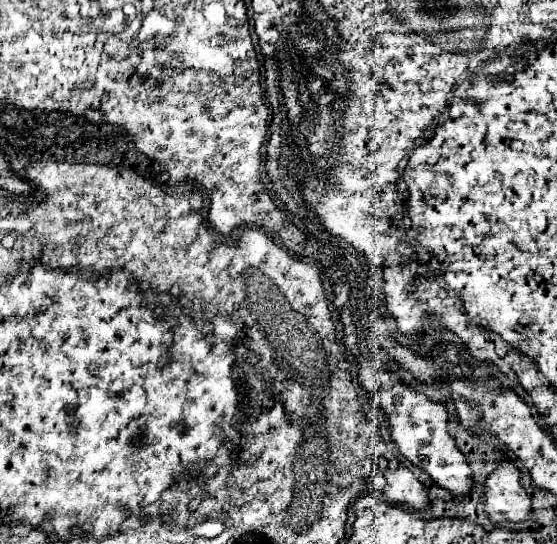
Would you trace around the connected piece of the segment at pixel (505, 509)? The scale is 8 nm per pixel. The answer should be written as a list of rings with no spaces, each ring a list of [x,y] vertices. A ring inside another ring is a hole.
[[[503,461],[486,481],[484,509],[494,525],[520,523],[532,513],[532,501],[520,483],[520,471],[512,461]]]

